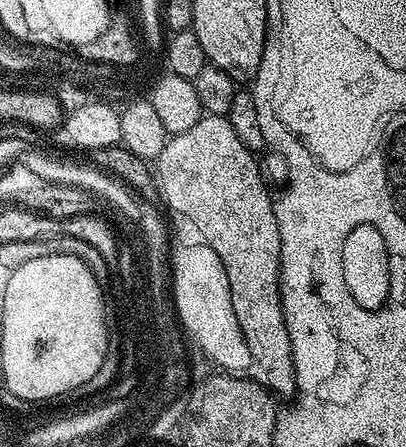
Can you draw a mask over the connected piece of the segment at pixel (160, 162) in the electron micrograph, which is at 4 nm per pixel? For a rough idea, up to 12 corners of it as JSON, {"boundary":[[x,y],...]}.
{"boundary":[[228,118],[166,138],[156,194],[227,271],[247,343],[285,343],[273,199]]}

